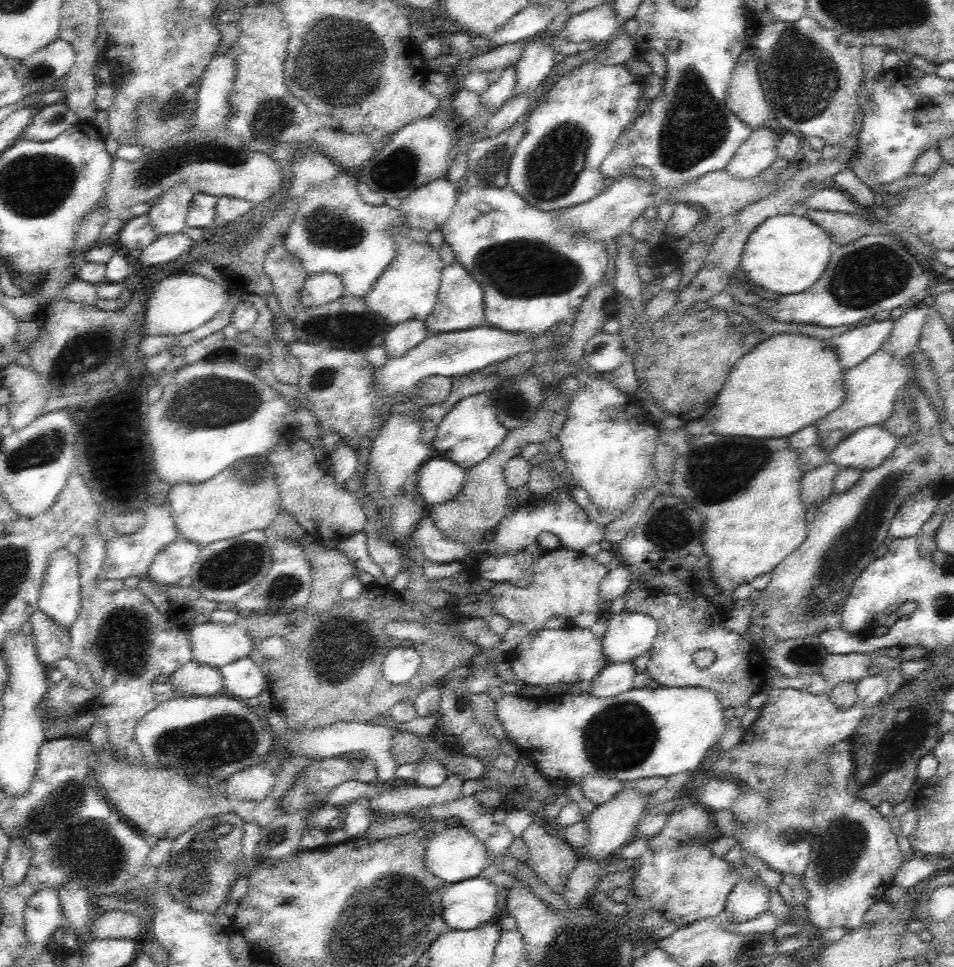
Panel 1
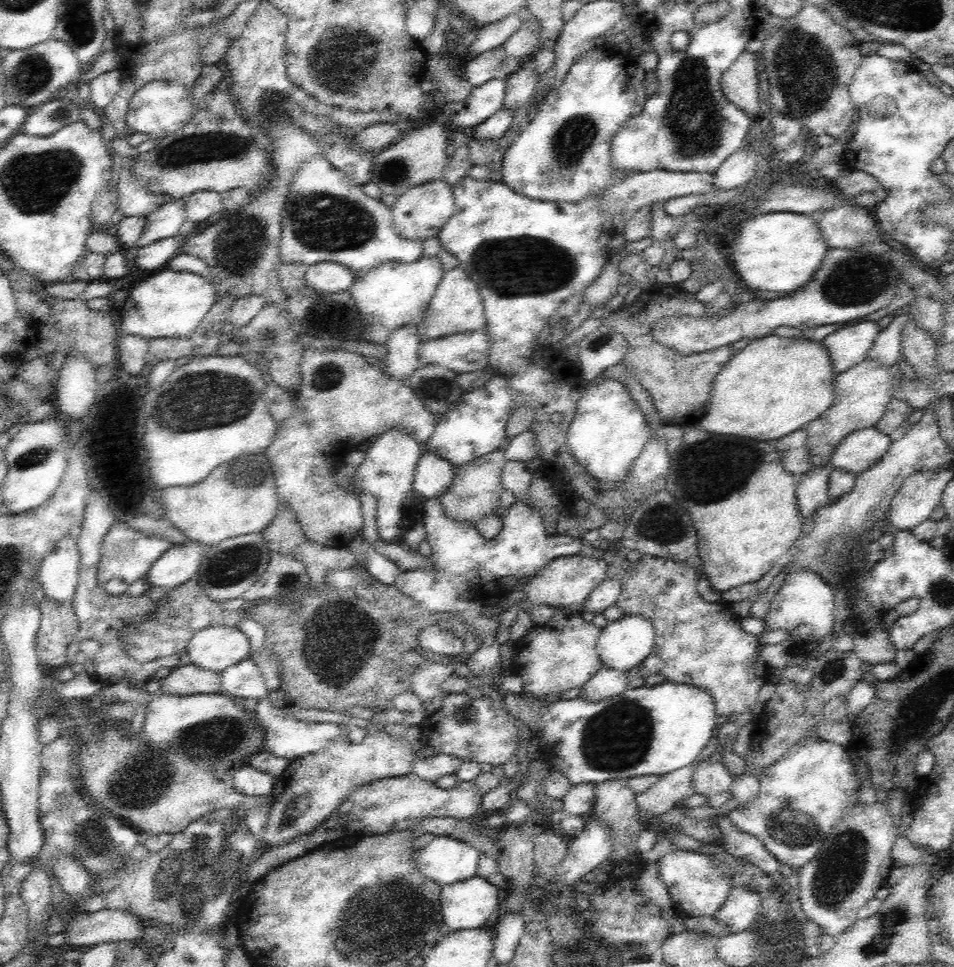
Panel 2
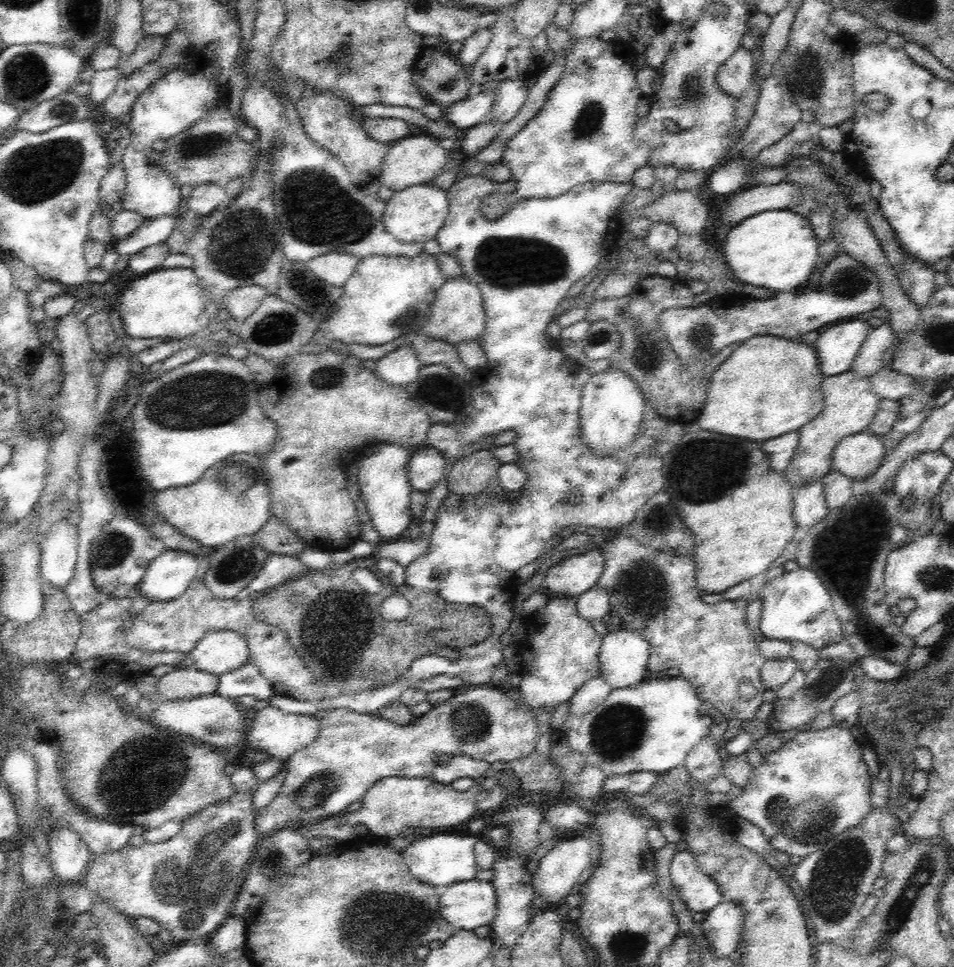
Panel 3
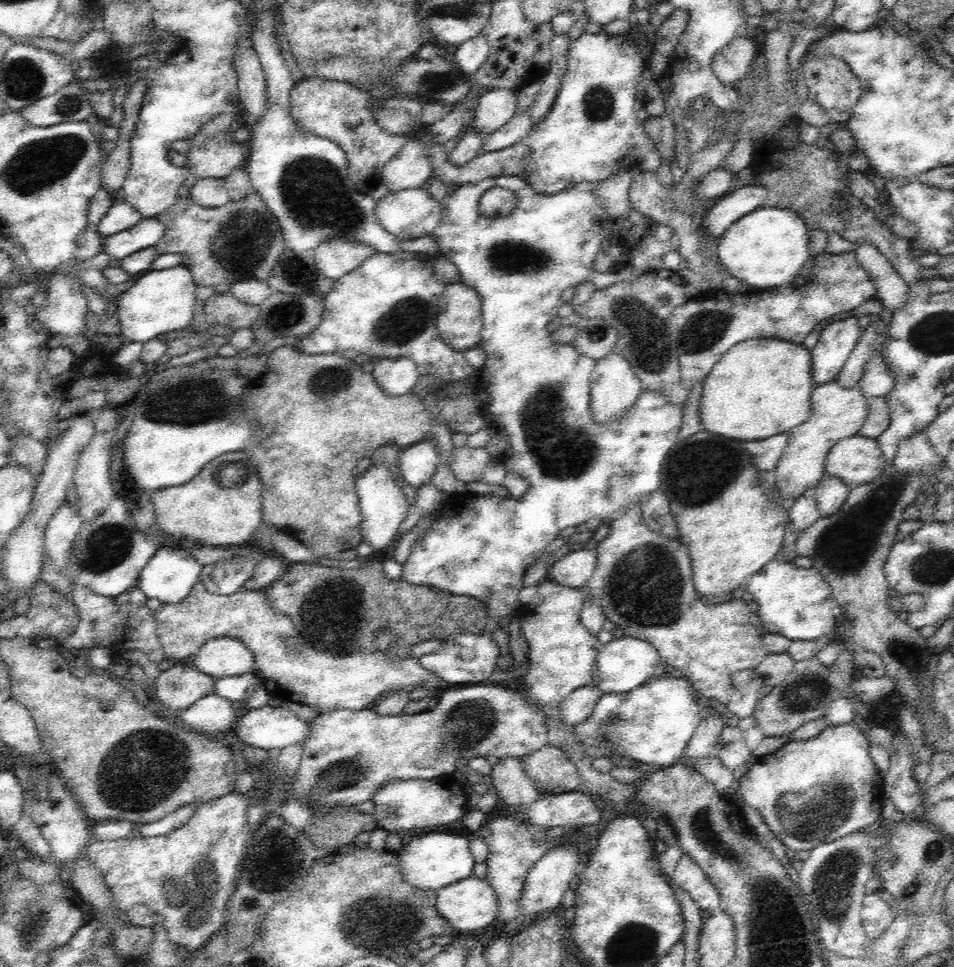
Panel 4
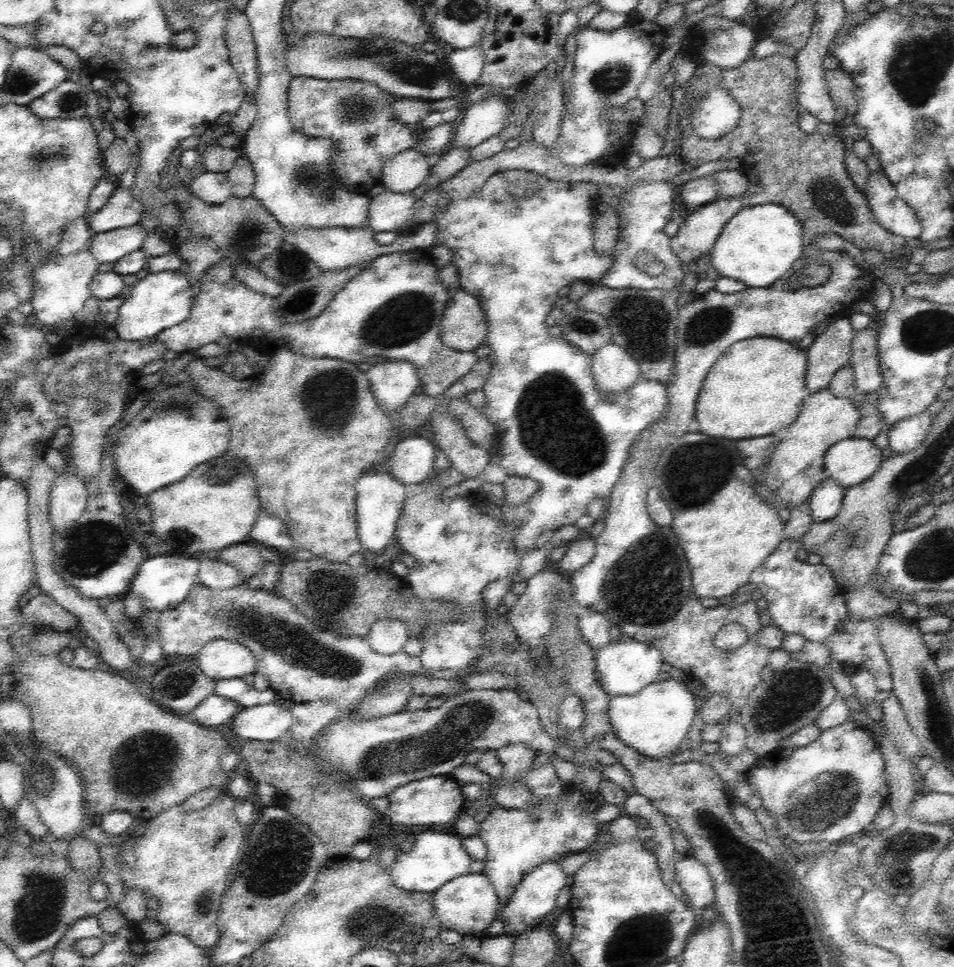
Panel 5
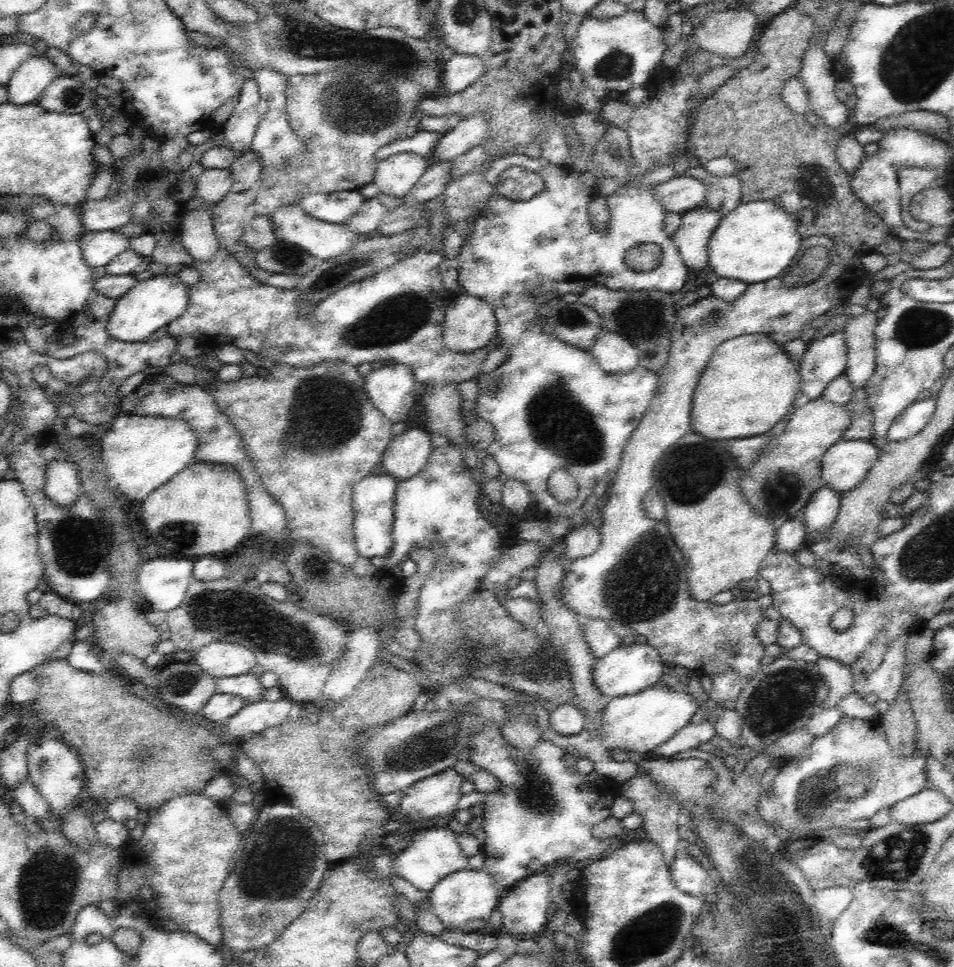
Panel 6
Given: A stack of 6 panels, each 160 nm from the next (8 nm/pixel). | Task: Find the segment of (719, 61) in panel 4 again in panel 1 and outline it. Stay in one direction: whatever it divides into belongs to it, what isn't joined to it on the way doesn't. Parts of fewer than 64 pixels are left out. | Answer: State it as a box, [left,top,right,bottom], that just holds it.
[725,50,771,129]

